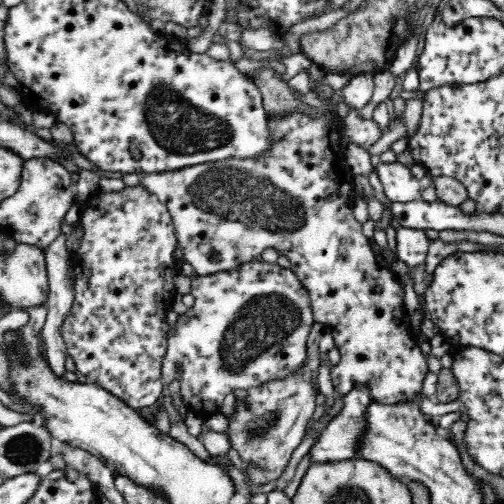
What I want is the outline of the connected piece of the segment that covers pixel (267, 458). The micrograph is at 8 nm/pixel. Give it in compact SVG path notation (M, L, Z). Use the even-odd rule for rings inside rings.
M312 325L302 366L292 370L288 376L267 380L260 386L251 386L236 397L236 412L234 416L227 417L227 429L222 433L227 435L230 446L245 464L256 464L255 469L249 471L254 484L268 484L276 480L306 435L306 426L312 420L317 406L316 396L320 393L317 384L320 368L319 342L325 332L324 325Z

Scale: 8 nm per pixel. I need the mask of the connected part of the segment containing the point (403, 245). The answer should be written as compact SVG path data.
M397 227L398 258L408 268L422 264L427 257L429 239L420 229Z

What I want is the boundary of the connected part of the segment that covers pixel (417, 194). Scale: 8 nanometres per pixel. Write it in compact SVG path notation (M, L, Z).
M382 161L374 170L376 175L378 175L382 187L384 187L386 197L392 203L406 203L420 200L423 182L412 175L409 166L399 161L389 163Z

